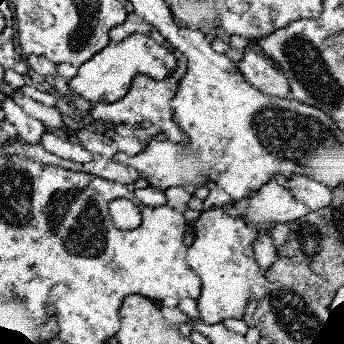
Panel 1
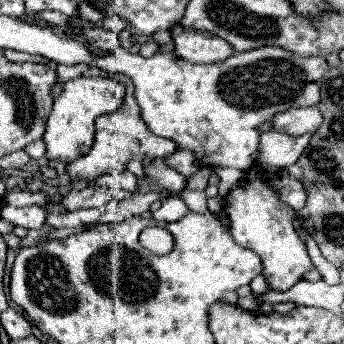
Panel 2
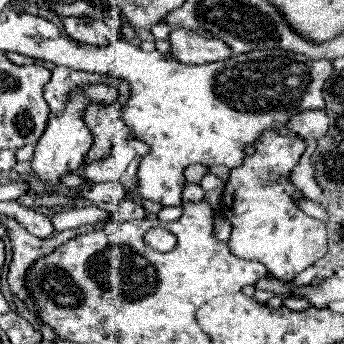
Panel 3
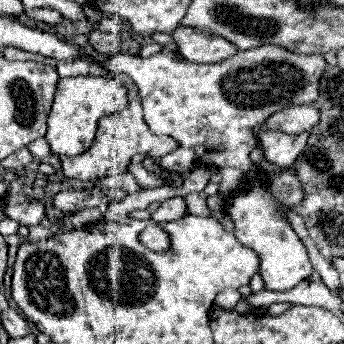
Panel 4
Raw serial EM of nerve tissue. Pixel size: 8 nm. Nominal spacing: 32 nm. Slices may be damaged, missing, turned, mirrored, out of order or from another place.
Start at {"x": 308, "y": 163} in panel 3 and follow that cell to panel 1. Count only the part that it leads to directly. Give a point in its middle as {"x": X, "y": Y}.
{"x": 279, "y": 233}

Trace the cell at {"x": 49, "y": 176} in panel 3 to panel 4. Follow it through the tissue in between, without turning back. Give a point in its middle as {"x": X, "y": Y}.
{"x": 80, "y": 103}

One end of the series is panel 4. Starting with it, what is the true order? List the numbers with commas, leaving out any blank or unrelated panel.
4, 2, 1, 3

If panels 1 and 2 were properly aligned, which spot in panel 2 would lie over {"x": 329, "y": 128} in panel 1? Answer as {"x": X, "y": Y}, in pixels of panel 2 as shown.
{"x": 284, "y": 58}

